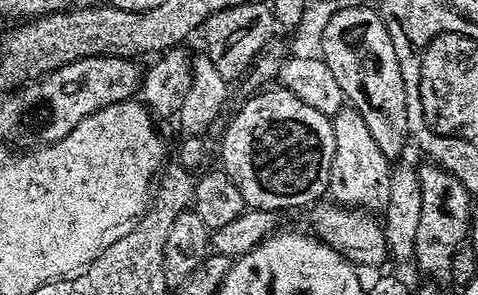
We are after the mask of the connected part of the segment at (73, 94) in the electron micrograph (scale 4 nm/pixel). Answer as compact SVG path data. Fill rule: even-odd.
M86 56L77 62L61 66L42 82L26 85L22 92L26 96L49 96L52 100L49 109L51 125L47 128L46 139L54 142L68 136L77 122L89 118L89 114L105 106L124 104L125 101L138 97L143 87L144 71L144 65L129 56Z

